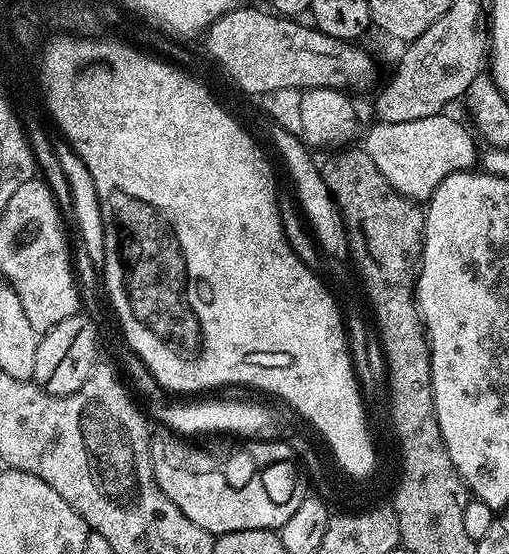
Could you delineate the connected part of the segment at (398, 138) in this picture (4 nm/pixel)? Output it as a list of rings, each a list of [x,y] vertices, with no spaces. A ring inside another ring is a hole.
[[[449,113],[407,121],[405,124],[374,122],[374,127],[364,132],[364,151],[375,161],[379,173],[400,195],[414,201],[429,200],[449,175],[468,171],[478,162],[479,147],[469,136],[470,128],[452,119]],[[469,130],[469,131],[468,131]],[[474,163],[474,164],[472,164]]]

